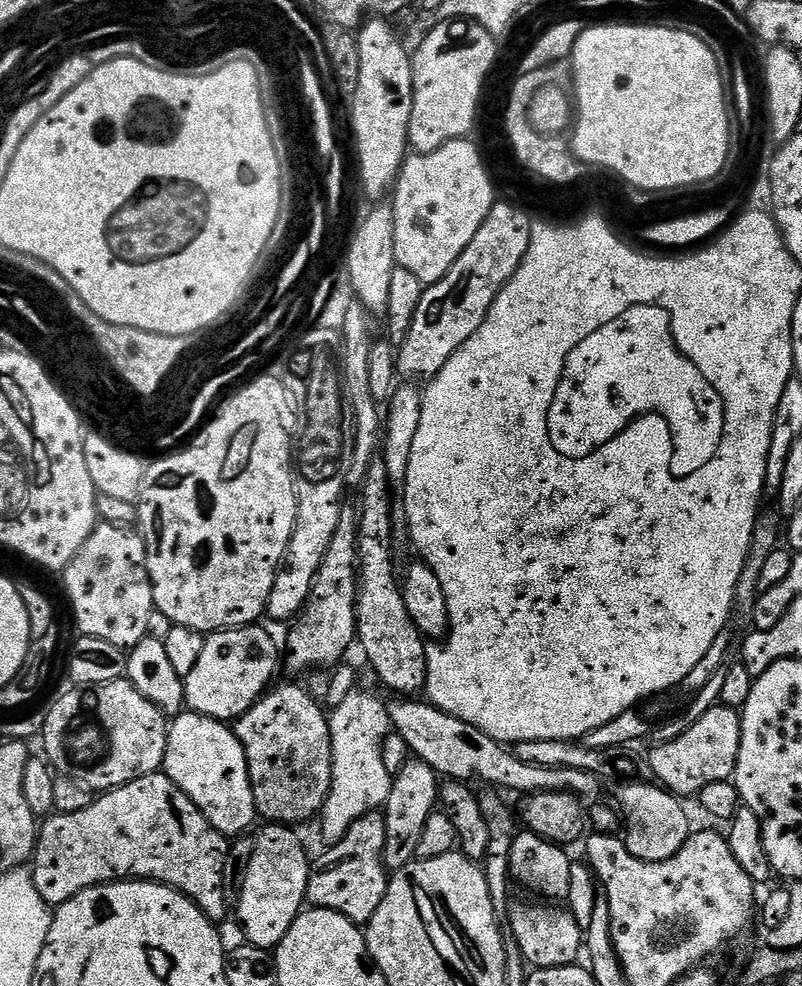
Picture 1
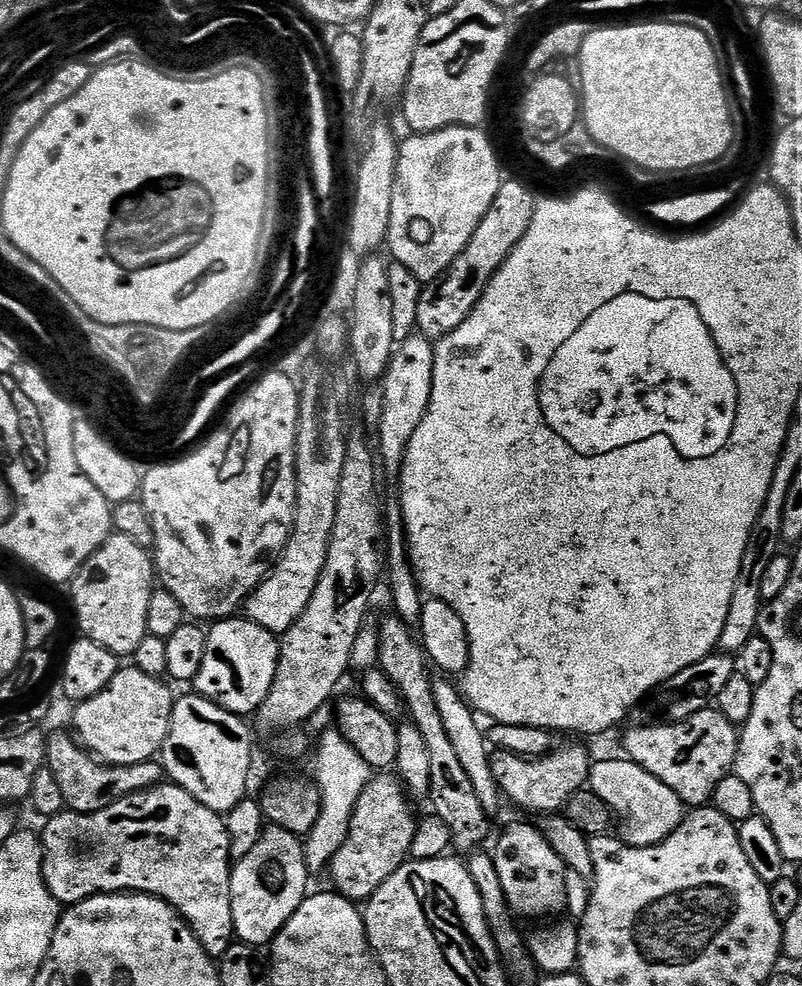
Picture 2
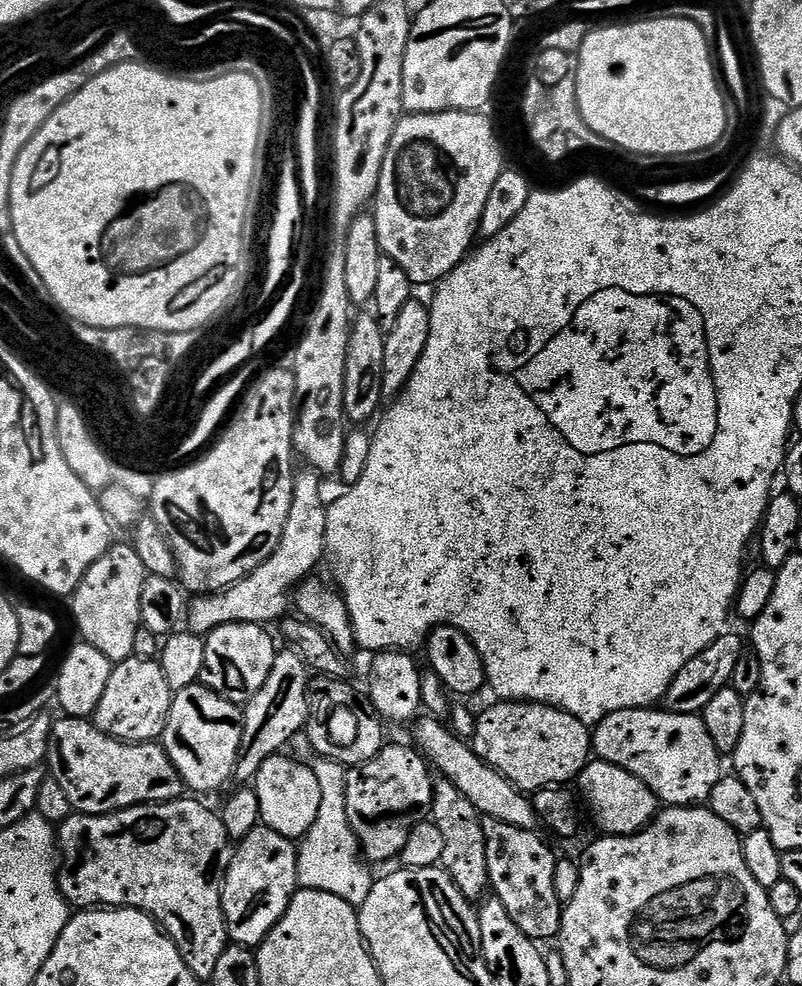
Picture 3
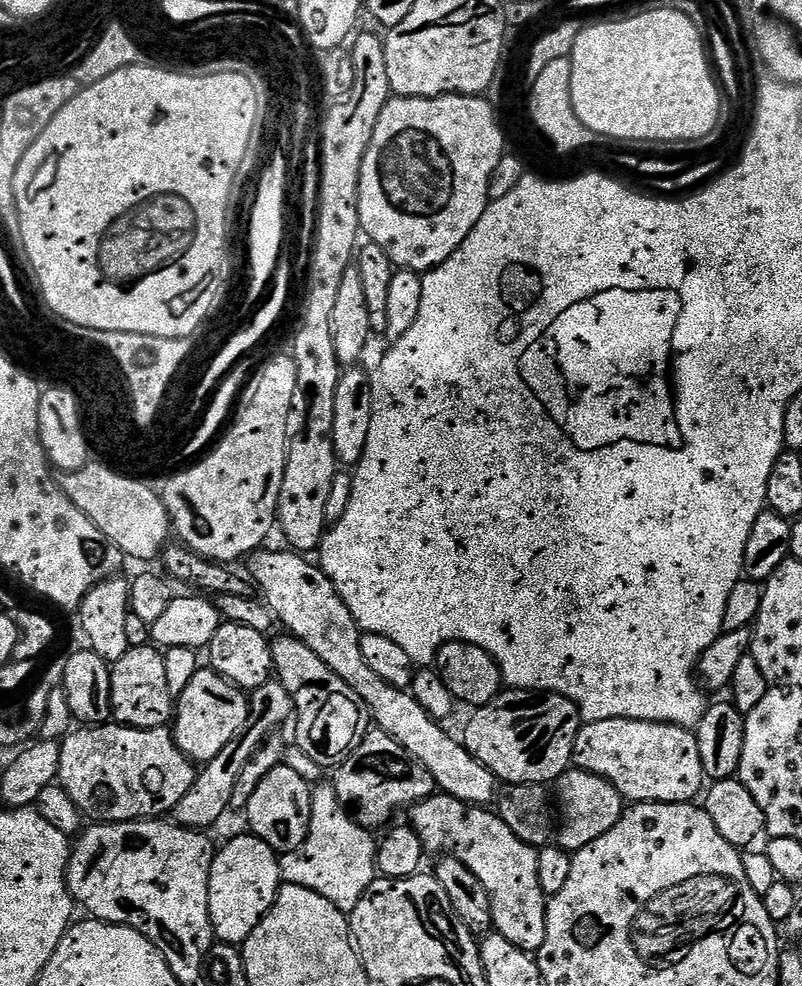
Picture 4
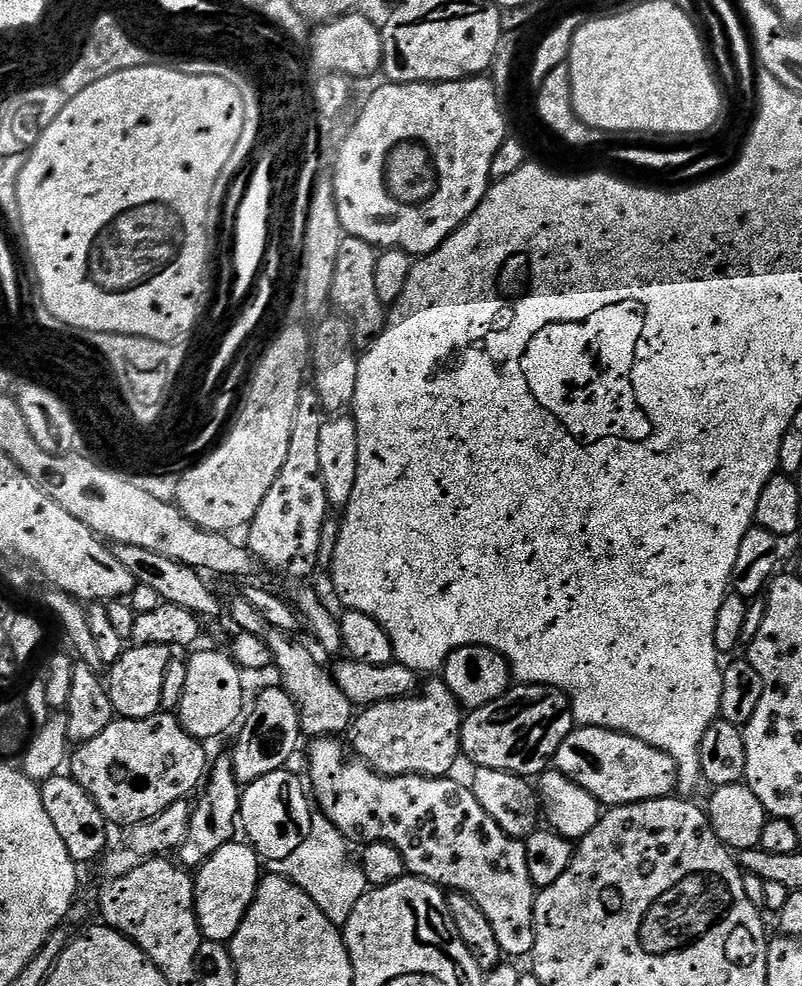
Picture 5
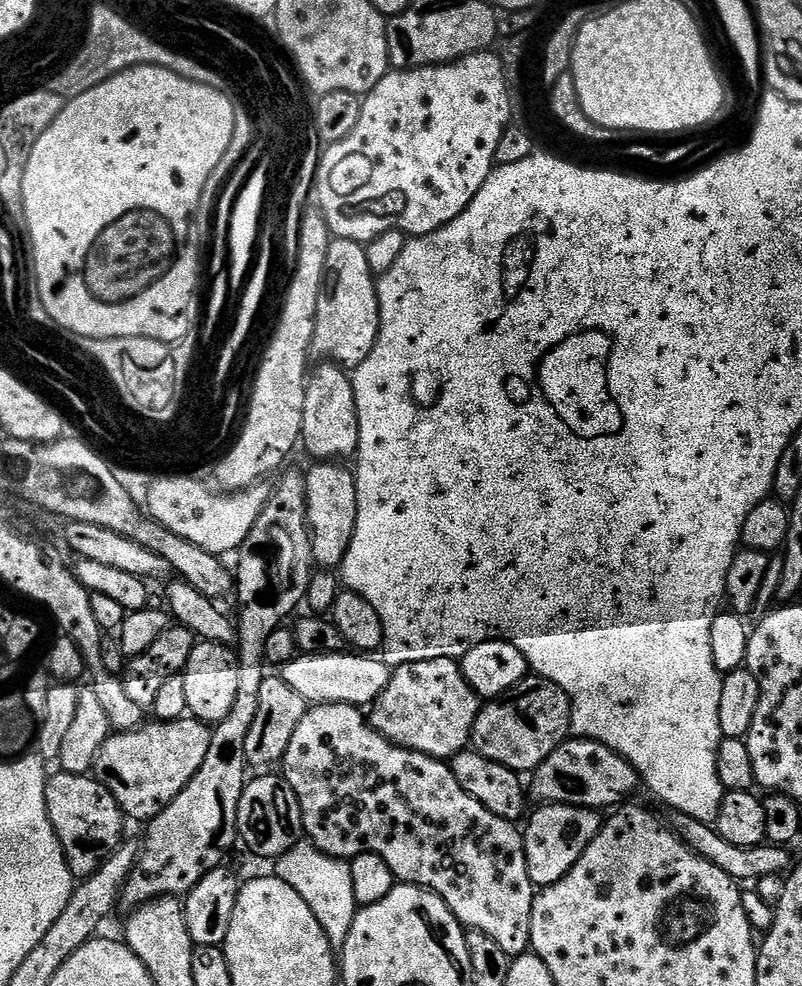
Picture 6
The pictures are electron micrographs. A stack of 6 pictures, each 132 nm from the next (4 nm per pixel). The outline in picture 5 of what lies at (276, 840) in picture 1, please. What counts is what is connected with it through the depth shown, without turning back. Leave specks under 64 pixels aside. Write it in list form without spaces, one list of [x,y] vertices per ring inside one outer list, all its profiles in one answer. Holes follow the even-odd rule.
[[[233,842],[222,846],[218,850],[214,850],[214,854],[200,865],[194,876],[196,881],[196,917],[198,918],[201,937],[205,941],[222,945],[227,945],[232,941],[238,926],[242,926],[242,918],[246,918],[246,914],[254,902],[254,894],[262,879],[260,866],[262,866],[260,855],[248,842],[242,842],[242,844]]]

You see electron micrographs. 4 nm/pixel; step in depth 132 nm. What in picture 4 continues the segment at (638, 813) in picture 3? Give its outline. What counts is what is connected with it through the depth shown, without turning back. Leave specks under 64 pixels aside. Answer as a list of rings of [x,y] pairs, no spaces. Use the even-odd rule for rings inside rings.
[[[575,766],[569,767],[554,782],[554,796],[558,801],[558,812],[564,815],[564,825],[558,828],[558,844],[565,852],[574,854],[594,838],[602,838],[606,830],[610,830],[623,818],[626,811],[626,801],[618,794],[618,790],[608,780],[584,772]]]

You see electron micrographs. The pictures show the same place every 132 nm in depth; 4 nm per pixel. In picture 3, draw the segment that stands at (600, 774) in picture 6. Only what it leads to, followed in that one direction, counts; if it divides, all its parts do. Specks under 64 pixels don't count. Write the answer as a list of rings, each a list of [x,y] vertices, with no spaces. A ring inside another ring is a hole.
[[[655,707],[627,708],[607,716],[602,723],[591,729],[591,734],[592,751],[599,759],[636,776],[655,794],[657,801],[668,806],[703,805],[722,775],[720,769],[722,754],[714,746],[699,715],[687,716],[677,712],[657,710]]]

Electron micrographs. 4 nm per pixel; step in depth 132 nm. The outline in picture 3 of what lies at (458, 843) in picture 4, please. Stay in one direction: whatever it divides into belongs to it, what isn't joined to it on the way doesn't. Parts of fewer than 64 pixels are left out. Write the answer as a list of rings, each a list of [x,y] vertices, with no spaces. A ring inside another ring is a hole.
[[[496,824],[487,833],[486,858],[488,859],[488,882],[495,899],[502,902],[510,918],[514,920],[514,926],[526,938],[543,942],[543,940],[555,941],[560,935],[560,913],[562,911],[562,901],[558,894],[554,894],[554,870],[556,869],[557,857],[552,856],[552,852],[539,840],[535,831],[526,828],[515,828],[509,824]]]

